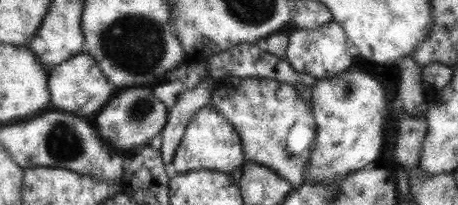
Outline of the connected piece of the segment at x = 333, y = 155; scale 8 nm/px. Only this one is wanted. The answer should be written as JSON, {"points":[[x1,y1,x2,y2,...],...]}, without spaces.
{"points":[[348,67,333,79,318,80,310,103,316,124,316,137,308,161,305,180,331,183,352,171,379,162,384,142,385,114,392,108,384,87,368,73]]}

